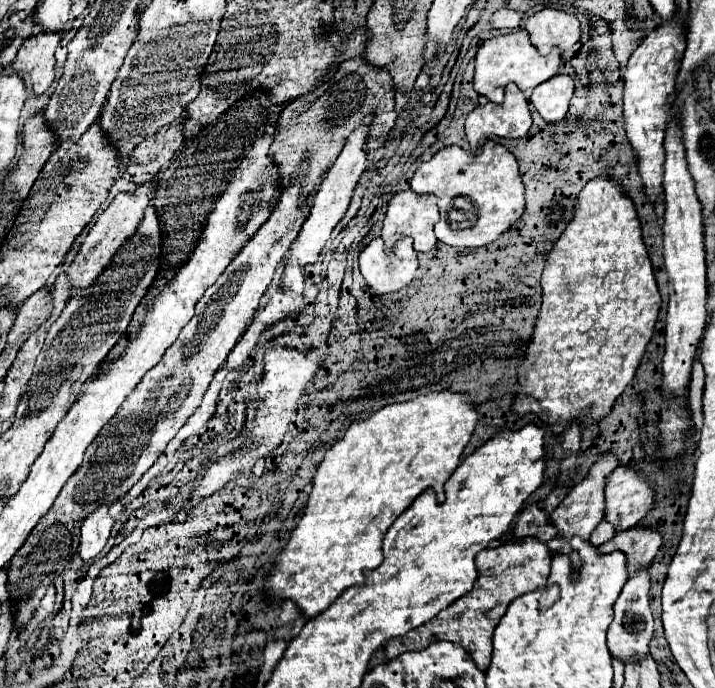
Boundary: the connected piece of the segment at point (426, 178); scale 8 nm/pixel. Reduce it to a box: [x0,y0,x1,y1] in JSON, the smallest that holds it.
[410,141,524,249]

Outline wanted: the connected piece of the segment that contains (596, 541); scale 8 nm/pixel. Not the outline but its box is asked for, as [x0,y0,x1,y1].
[590,519,612,545]

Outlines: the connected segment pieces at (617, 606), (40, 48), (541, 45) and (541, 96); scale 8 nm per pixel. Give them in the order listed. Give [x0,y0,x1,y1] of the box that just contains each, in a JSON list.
[[608,567,654,661],[12,33,60,95],[526,9,580,55],[530,75,574,123]]

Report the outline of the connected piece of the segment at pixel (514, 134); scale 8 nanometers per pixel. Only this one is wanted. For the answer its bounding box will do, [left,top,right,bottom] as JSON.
[466,83,532,151]

